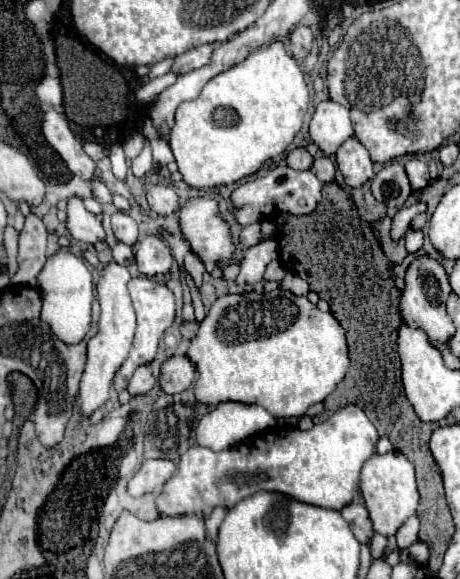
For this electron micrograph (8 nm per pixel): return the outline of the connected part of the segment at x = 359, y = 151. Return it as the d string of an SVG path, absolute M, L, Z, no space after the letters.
M355 136L343 142L335 156L337 168L351 188L359 188L361 184L373 178L373 162L369 158L369 152L365 150L365 146L359 144Z

